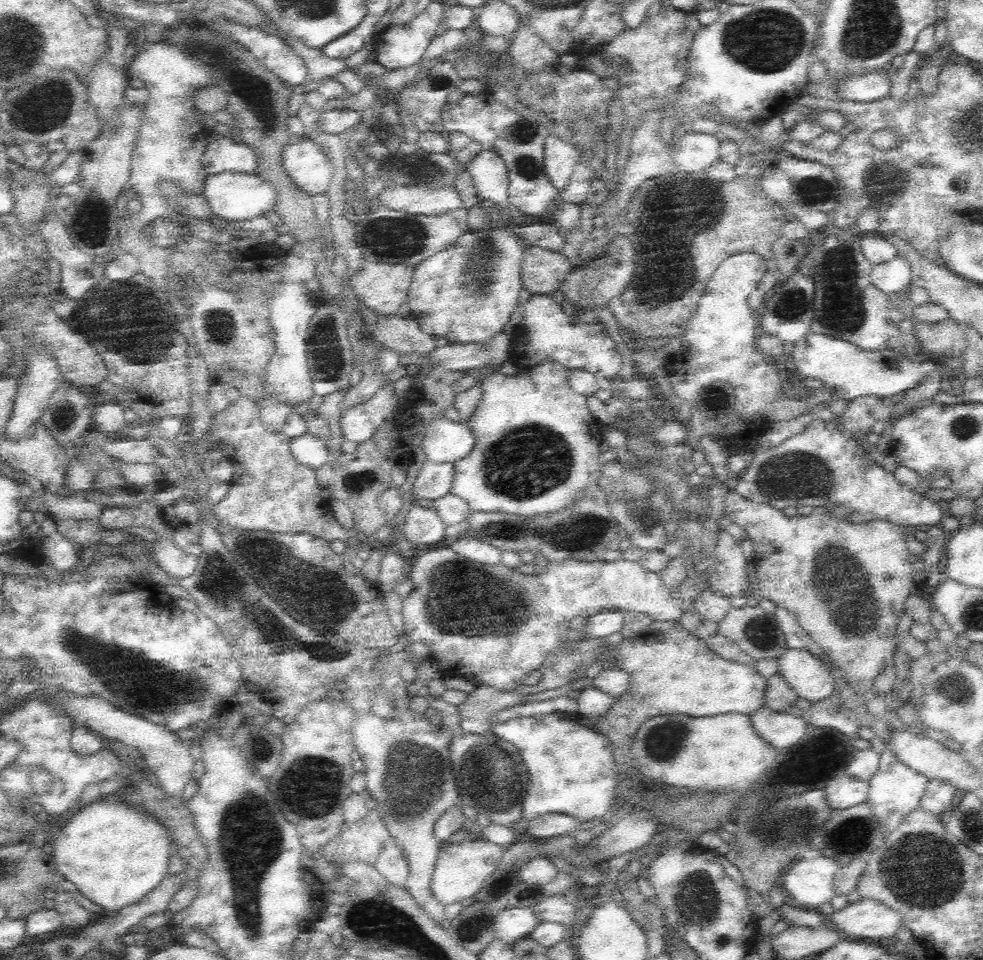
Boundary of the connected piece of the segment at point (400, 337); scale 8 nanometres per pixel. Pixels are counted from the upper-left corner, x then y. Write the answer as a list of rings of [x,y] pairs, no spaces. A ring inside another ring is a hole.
[[[380,316],[378,324],[368,326],[368,340],[380,342],[384,350],[394,350],[398,354],[416,352],[420,358],[432,354],[438,346],[430,334],[420,330],[418,320],[402,316]]]

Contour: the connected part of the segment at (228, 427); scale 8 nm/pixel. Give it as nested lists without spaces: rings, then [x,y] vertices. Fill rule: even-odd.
[[[242,396],[236,406],[228,406],[226,410],[220,410],[216,414],[216,418],[212,420],[212,426],[208,426],[208,430],[212,432],[212,436],[216,440],[220,440],[222,448],[228,452],[232,448],[236,448],[236,452],[230,452],[232,458],[232,468],[234,468],[234,476],[232,476],[232,484],[228,494],[224,496],[222,502],[218,502],[214,506],[214,518],[222,528],[228,530],[236,530],[236,532],[278,532],[278,534],[310,534],[310,536],[318,536],[322,540],[326,540],[328,544],[332,544],[334,540],[338,542],[350,542],[354,546],[354,542],[358,540],[358,530],[356,526],[352,530],[342,528],[336,518],[334,512],[330,510],[330,504],[320,496],[320,492],[324,488],[318,486],[316,480],[316,470],[310,470],[306,466],[300,466],[290,450],[290,438],[284,432],[268,432],[260,420],[260,412],[258,412],[258,404],[254,400],[250,400],[248,396]]]

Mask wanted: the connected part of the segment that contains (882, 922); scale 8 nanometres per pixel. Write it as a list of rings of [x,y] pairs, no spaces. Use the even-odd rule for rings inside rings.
[[[876,900],[848,904],[844,910],[834,912],[828,920],[848,940],[858,940],[864,936],[874,942],[892,940],[900,930],[904,930],[900,914],[884,904],[878,904]]]

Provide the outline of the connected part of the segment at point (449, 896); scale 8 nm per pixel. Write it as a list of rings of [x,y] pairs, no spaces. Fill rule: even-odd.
[[[464,840],[464,842],[448,842],[440,854],[438,854],[438,860],[434,864],[434,872],[432,872],[432,882],[430,882],[430,890],[432,890],[432,896],[448,906],[448,904],[454,904],[454,902],[462,902],[464,898],[474,898],[484,880],[488,880],[488,876],[492,876],[492,872],[496,870],[496,866],[500,864],[504,856],[504,848],[498,846],[498,844],[492,844],[492,842],[486,842],[486,840]]]

